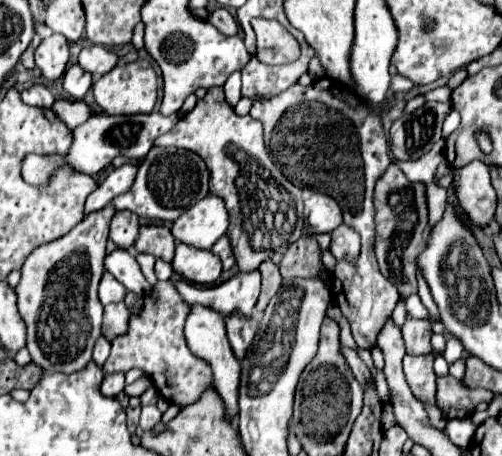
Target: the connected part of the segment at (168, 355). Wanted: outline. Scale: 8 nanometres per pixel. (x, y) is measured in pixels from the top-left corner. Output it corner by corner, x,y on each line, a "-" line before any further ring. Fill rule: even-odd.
157,281
155,299
145,299
145,311
139,317
131,317
129,333
117,337
111,343
111,355
103,365
105,375
115,371
127,373
133,367
141,367
153,379
157,391
171,403
185,407
195,403
213,383
213,373
205,361
193,357
185,343
183,325
189,315
189,305
177,295
173,281

